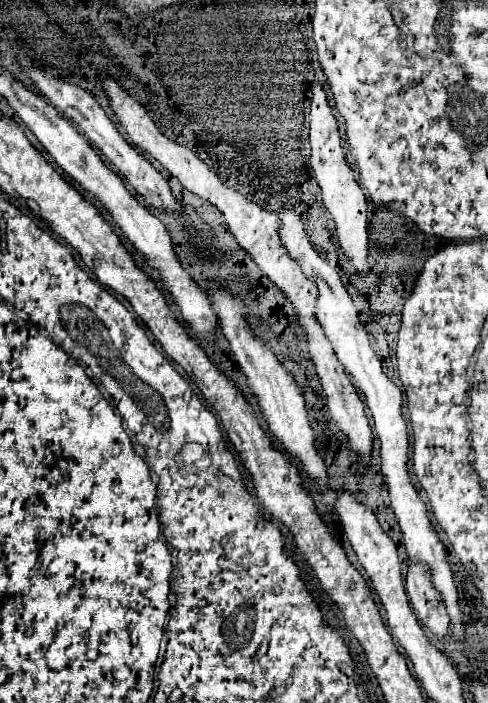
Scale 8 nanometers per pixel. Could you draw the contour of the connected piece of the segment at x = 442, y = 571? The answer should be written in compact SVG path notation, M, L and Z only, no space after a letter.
M281 208L277 212L279 216L279 238L285 246L285 250L291 254L291 258L295 260L295 264L303 270L303 274L307 274L307 278L313 278L319 294L315 300L315 316L319 316L319 324L323 326L323 332L327 334L339 362L343 364L343 368L347 370L347 374L351 376L351 382L361 388L361 392L365 394L365 402L371 410L371 416L375 420L375 432L377 438L381 442L381 472L385 476L387 488L389 488L389 498L391 498L391 508L395 512L395 518L401 526L403 532L403 544L407 548L407 556L411 562L423 562L431 574L431 584L435 586L435 590L439 590L445 610L451 618L451 632L455 638L459 638L461 642L465 640L465 624L463 624L463 614L459 608L459 596L457 596L457 586L451 574L451 568L445 560L447 552L445 546L439 544L439 536L435 532L435 528L431 528L431 520L427 514L427 506L423 504L423 500L419 498L411 476L409 476L409 468L407 468L407 424L403 420L401 414L401 390L385 376L385 372L381 370L381 360L377 358L375 350L371 348L369 336L365 332L365 328L361 326L359 318L357 318L357 310L353 306L353 300L349 298L339 274L335 268L331 268L311 246L309 236L303 228L301 216L293 210L293 208Z

